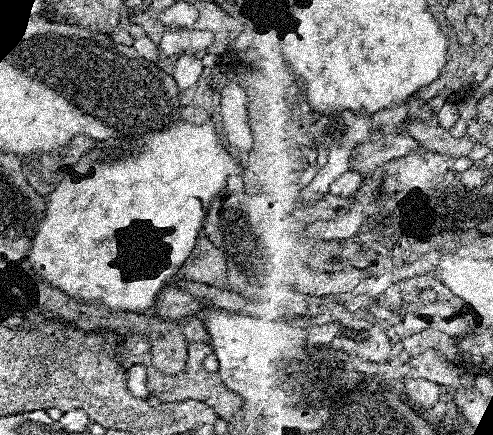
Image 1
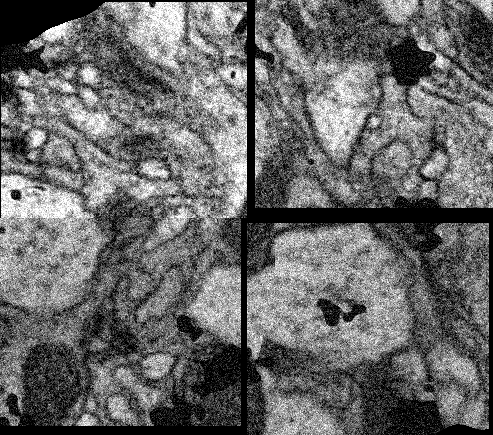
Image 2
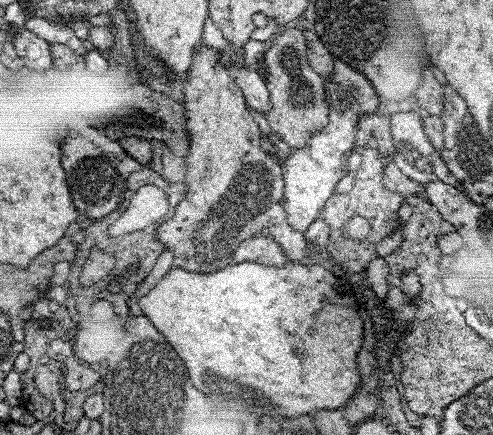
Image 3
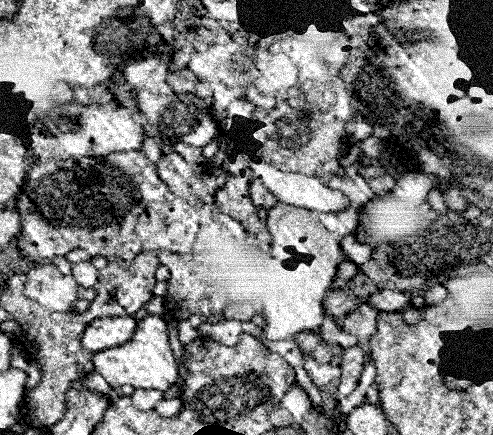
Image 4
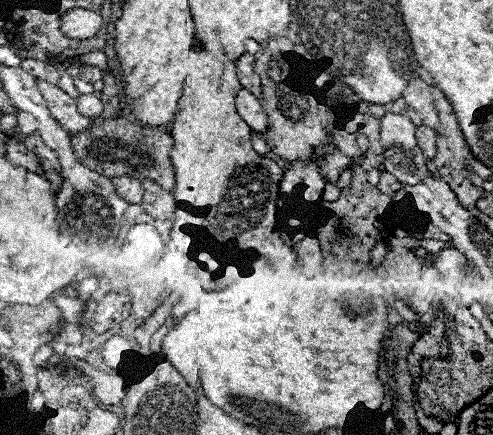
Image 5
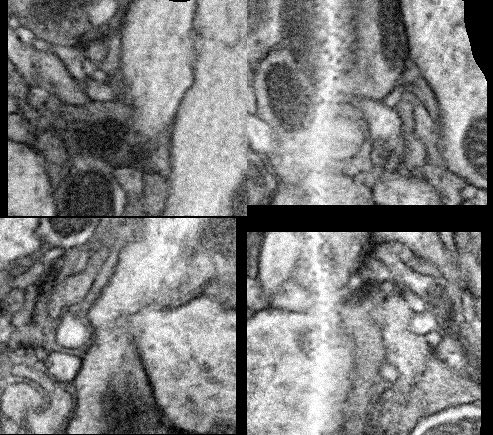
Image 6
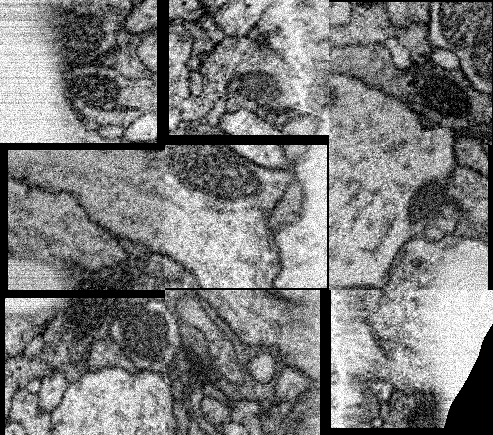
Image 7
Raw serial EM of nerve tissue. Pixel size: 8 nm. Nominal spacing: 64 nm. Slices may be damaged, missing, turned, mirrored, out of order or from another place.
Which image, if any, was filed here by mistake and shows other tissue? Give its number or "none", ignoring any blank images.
4

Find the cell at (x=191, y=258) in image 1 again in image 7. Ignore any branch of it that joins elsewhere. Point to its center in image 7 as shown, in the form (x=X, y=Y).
(x=286, y=210)

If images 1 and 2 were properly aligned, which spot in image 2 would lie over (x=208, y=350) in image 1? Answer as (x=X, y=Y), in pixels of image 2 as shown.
(x=366, y=134)

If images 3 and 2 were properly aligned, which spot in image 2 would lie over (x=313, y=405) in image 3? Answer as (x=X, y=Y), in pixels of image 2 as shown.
(x=384, y=354)

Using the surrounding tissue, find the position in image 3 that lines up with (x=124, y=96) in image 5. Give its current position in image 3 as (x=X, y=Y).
(x=133, y=59)

